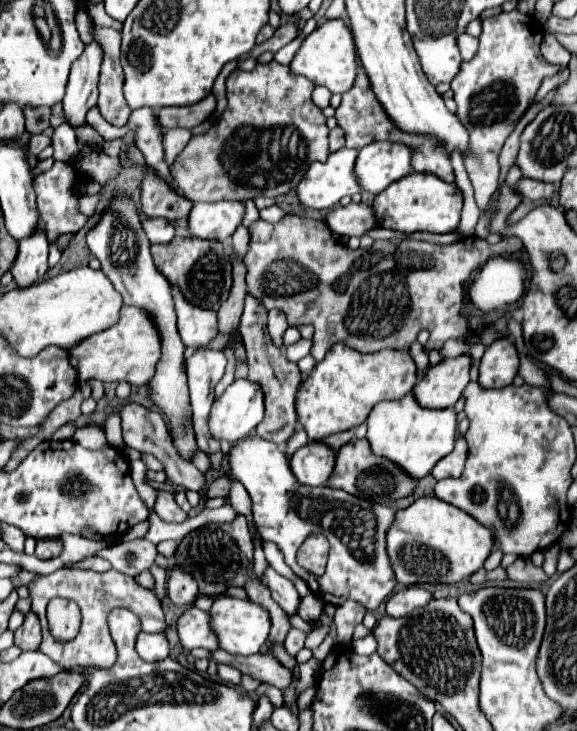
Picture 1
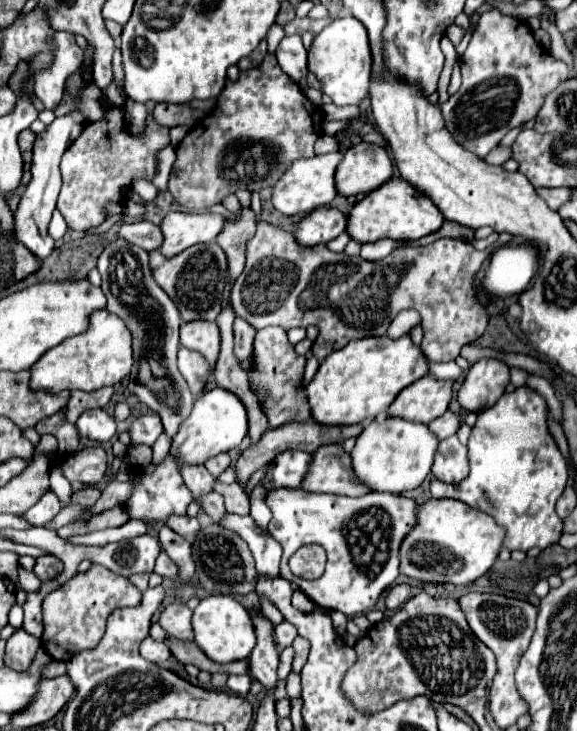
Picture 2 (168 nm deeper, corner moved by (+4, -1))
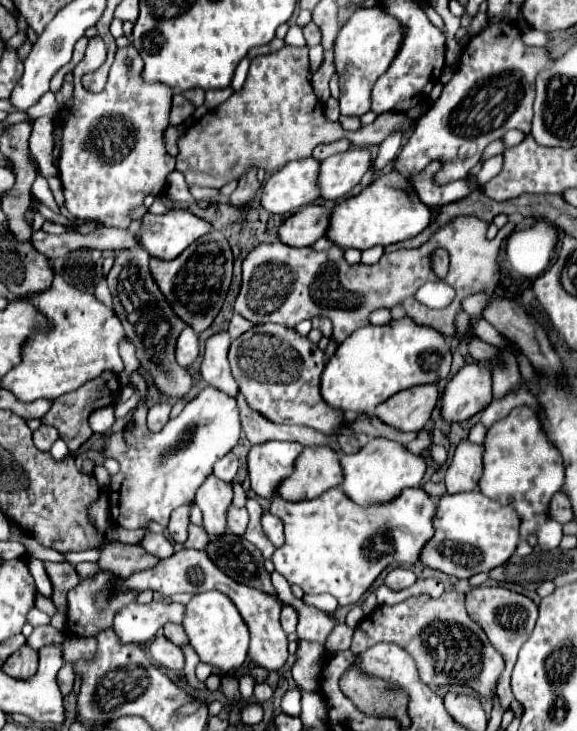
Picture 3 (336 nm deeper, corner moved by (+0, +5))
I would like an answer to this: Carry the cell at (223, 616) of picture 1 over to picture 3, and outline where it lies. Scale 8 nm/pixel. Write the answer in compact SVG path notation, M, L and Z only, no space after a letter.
M208 591L208 593L194 595L186 605L182 627L188 635L190 647L200 655L200 661L206 665L212 665L222 675L238 671L242 663L246 661L250 635L238 609L232 605L232 601L224 593Z

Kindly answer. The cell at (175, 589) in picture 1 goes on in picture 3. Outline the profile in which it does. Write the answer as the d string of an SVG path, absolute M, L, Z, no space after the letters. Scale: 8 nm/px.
M194 501L178 507L168 523L168 535L174 543L184 543L188 537L188 525L190 525L190 509L192 509Z

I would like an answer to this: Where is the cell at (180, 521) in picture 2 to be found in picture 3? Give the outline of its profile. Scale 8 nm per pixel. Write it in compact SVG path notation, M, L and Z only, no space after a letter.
M190 525L190 535L188 535L184 547L186 547L186 549L198 549L198 551L204 551L208 543L210 543L210 539L208 539L208 533L204 531L204 527Z

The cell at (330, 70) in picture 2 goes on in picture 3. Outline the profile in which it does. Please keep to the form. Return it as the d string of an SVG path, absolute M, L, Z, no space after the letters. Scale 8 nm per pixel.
M382 7L358 9L350 15L350 19L342 25L336 39L336 71L340 73L340 115L362 117L370 111L370 91L374 81L386 73L390 61L394 61L394 53L398 53L398 45L402 45L400 21L390 17Z

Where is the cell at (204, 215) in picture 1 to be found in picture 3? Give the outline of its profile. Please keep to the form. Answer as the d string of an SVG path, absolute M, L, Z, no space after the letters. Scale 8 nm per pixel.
M170 209L164 215L146 213L136 237L150 257L170 261L210 229L210 223L190 211Z

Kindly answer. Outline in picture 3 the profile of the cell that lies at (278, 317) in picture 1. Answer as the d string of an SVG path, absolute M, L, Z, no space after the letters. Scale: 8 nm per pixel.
M274 323L254 325L230 345L228 361L232 375L250 409L278 425L310 425L326 435L338 435L348 419L342 411L330 409L320 395L320 377L326 365L324 351L294 329Z

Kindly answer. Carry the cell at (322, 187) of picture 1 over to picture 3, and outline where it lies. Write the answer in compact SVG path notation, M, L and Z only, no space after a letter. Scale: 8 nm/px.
M308 157L304 161L292 161L280 171L274 171L262 185L260 205L274 215L294 213L300 207L318 199L318 161Z

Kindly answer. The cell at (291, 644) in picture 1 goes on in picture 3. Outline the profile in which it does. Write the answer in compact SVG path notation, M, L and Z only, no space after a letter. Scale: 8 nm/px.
M284 605L282 607L282 629L286 631L286 633L294 633L296 631L296 625L298 625L298 613L296 613L296 609L294 607L290 607L290 605Z

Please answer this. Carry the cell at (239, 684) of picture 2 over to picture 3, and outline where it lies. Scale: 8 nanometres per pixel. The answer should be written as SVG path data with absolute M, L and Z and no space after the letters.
M242 675L240 677L240 693L242 693L242 699L244 701L250 701L254 697L254 679L250 675Z

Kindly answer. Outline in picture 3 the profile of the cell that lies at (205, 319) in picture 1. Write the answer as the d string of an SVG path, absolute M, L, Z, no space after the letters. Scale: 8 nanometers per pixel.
M226 331L212 335L206 341L206 351L204 351L204 359L202 359L202 379L224 391L230 397L238 395L238 385L230 373L230 365L228 365L228 347L230 347L230 335Z

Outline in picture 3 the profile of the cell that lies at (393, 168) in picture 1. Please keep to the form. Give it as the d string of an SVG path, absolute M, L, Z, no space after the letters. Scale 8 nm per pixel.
M352 147L346 153L332 155L320 163L318 189L326 201L336 201L352 191L370 169L370 149Z

